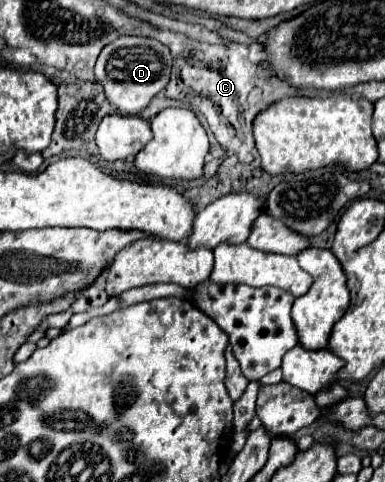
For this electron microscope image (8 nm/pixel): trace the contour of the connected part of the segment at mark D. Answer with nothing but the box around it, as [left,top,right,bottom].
[96,37,172,115]

